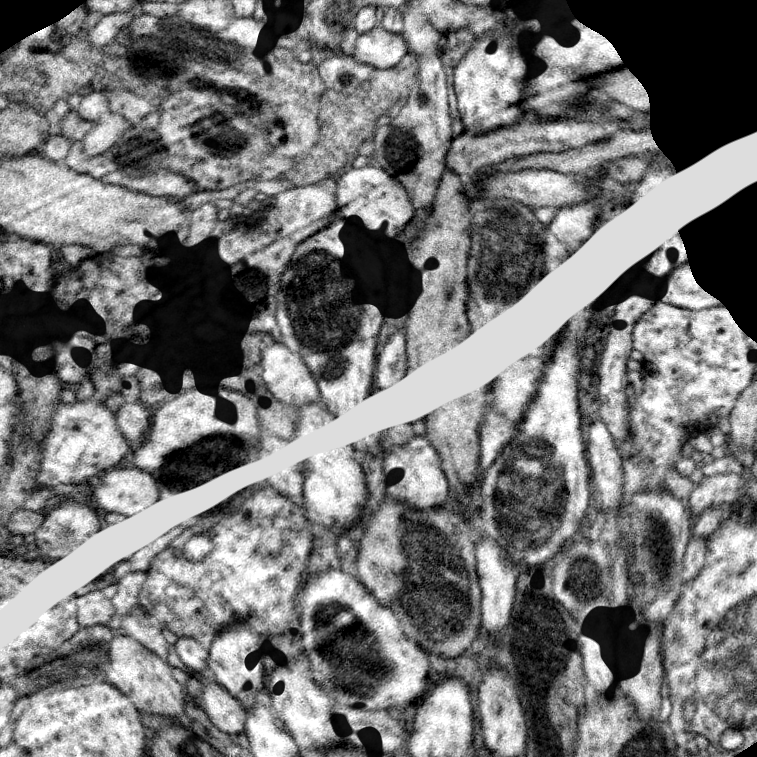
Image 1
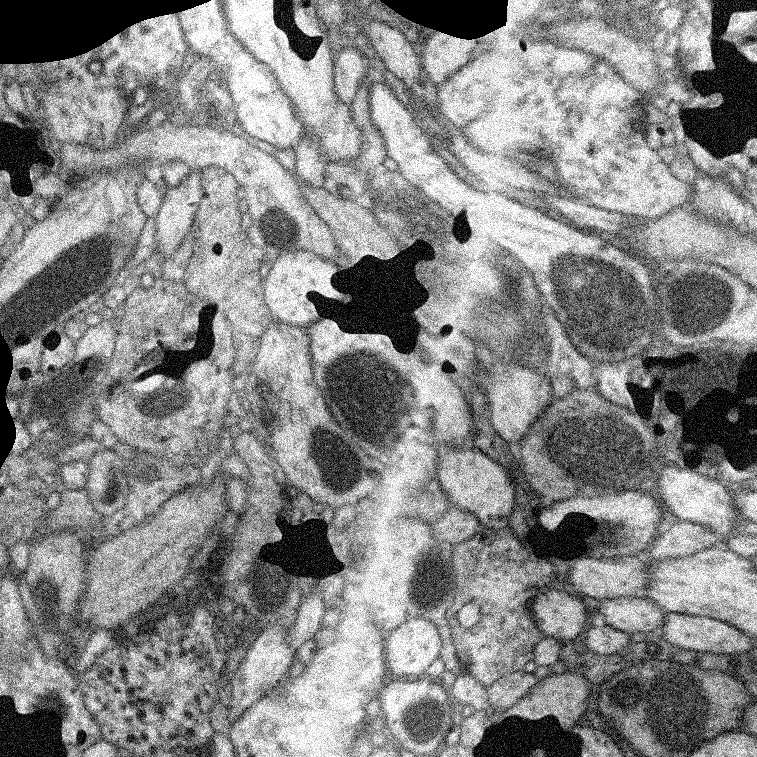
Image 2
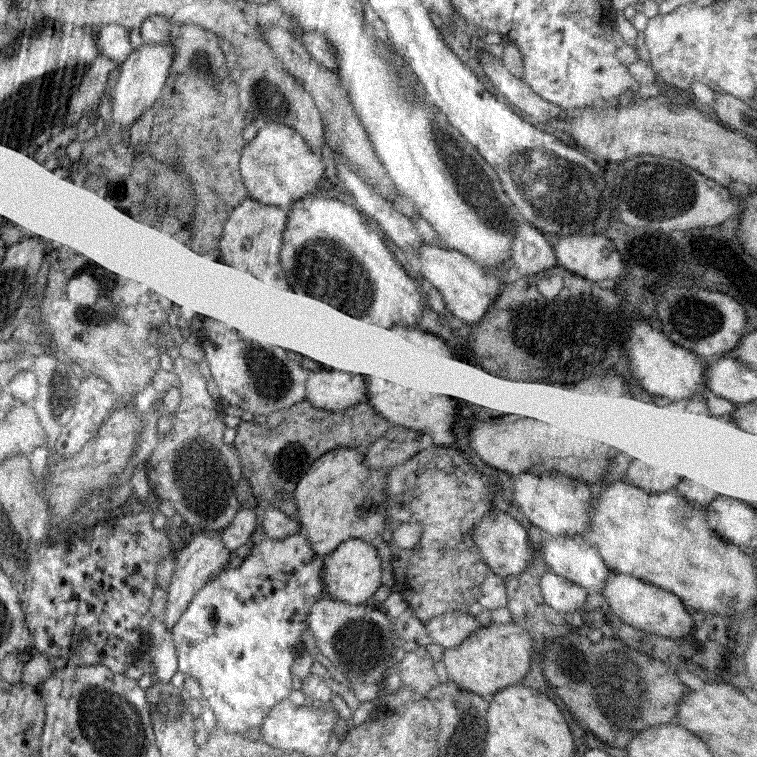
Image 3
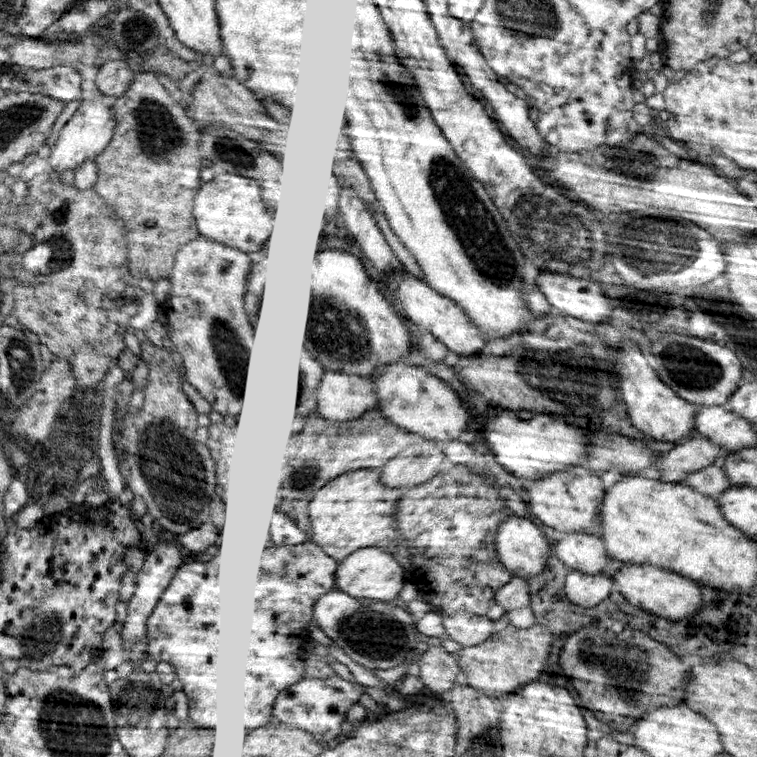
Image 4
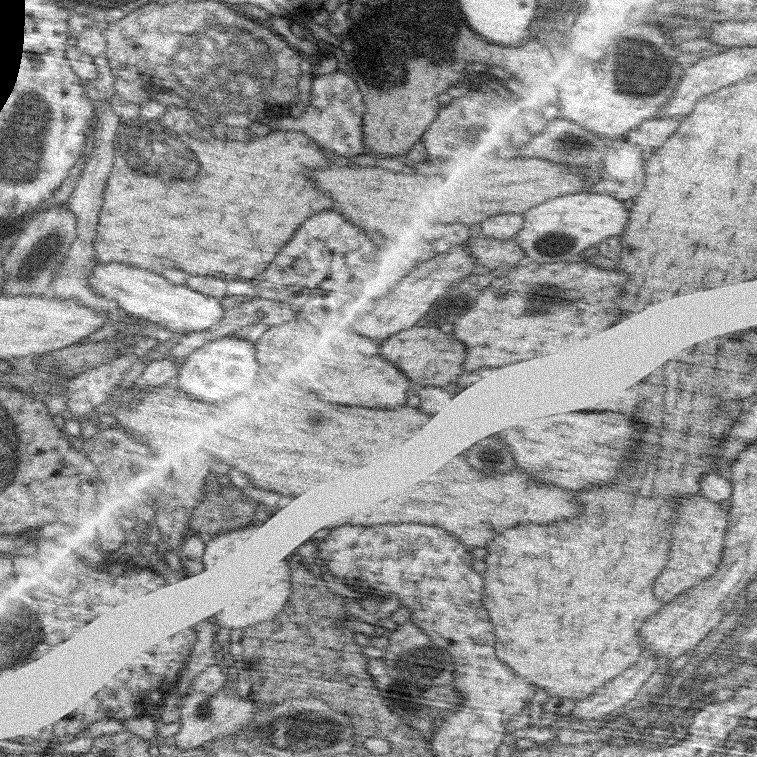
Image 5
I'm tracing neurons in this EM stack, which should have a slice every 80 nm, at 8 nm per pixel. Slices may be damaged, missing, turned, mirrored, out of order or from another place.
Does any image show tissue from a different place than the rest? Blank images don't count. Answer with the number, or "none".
5

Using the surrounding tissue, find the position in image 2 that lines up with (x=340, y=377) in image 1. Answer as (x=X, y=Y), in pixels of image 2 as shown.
(x=444, y=417)

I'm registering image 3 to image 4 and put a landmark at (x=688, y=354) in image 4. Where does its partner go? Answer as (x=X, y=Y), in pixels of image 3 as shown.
(x=688, y=302)

